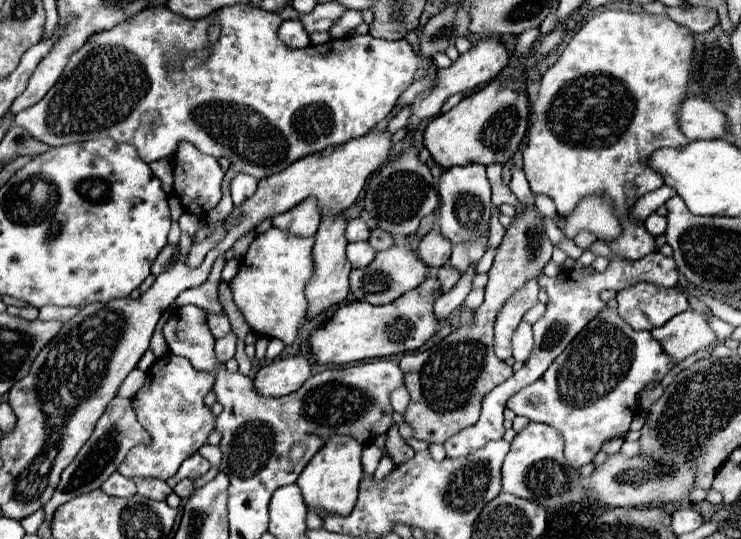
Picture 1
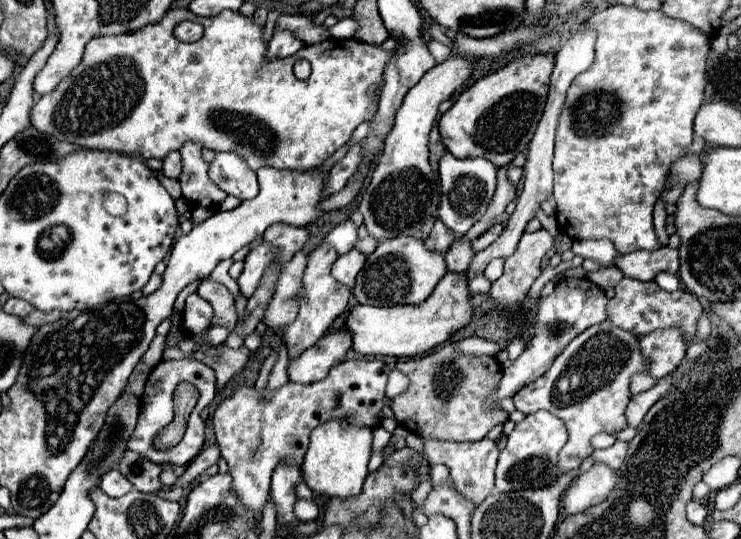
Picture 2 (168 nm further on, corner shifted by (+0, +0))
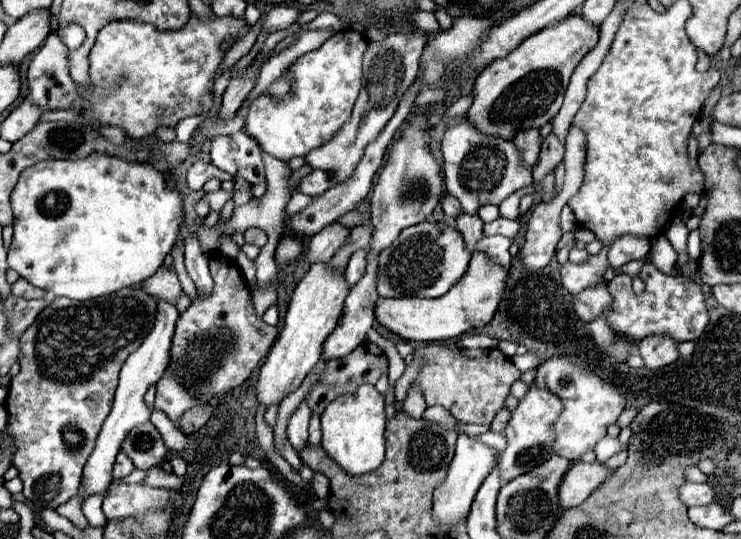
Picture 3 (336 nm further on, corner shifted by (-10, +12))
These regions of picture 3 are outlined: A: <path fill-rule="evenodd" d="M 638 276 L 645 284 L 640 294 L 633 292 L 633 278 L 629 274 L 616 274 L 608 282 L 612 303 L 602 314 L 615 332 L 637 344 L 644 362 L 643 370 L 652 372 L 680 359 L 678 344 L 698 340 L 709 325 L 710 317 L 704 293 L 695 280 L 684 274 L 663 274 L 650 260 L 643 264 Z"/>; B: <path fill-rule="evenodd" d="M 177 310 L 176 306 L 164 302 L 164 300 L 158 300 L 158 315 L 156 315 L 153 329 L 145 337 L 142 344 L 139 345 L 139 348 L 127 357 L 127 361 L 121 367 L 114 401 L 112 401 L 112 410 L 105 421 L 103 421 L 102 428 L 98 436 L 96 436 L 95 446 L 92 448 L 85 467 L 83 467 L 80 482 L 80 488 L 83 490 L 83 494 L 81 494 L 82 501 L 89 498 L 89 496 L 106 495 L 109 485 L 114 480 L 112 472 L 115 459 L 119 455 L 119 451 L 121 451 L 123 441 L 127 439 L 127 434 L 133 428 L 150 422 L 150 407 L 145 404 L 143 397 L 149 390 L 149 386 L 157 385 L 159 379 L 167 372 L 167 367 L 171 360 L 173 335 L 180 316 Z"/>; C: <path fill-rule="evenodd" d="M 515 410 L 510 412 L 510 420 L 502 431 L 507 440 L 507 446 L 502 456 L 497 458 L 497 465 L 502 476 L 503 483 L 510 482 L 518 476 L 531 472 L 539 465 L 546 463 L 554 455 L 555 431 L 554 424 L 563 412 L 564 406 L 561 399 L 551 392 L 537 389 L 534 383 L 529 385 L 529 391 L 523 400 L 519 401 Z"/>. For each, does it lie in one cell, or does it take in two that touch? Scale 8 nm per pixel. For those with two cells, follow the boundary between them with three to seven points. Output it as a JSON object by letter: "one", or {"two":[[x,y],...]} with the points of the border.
{"A":{"two":[[680,342],[666,333],[653,333],[643,337],[636,343]]},"B":"one","C":"one"}

